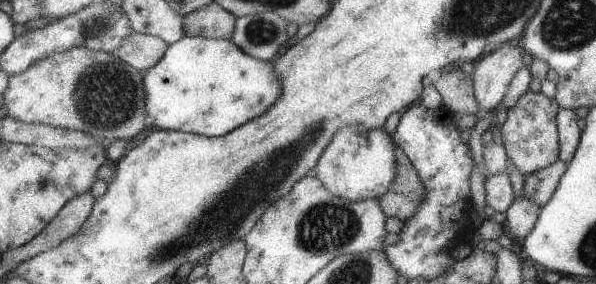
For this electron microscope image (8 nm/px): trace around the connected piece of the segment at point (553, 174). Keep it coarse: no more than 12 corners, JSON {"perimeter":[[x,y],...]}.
{"perimeter":[[557,159],[524,176],[522,195],[539,207],[568,169]]}

